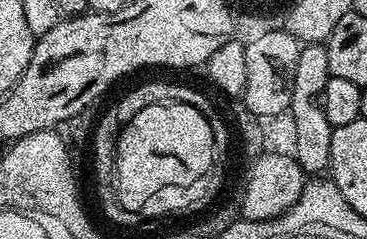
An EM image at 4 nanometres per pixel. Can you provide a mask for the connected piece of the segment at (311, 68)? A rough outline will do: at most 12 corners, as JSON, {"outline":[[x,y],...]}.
{"outline":[[302,44],[288,109],[303,173],[330,167],[322,44]]}

